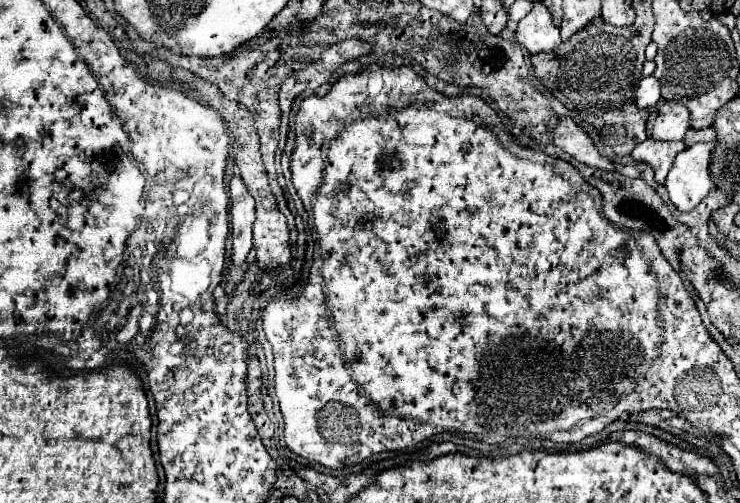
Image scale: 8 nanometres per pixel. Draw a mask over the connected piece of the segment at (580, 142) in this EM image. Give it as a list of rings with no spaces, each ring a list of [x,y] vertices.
[[[570,117],[558,119],[554,133],[552,133],[552,143],[584,165],[592,165],[598,169],[610,169],[610,171],[614,169],[612,161],[608,161],[596,151],[590,137]]]

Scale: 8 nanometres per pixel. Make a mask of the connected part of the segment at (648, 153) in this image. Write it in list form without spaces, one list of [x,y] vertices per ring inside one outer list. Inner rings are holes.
[[[646,139],[644,143],[636,145],[632,151],[632,159],[646,163],[654,169],[654,179],[658,185],[664,183],[676,155],[684,149],[682,141],[672,141],[672,143],[664,143],[664,141],[654,141],[654,139]]]

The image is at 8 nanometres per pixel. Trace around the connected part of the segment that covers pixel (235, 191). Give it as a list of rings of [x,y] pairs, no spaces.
[[[234,173],[228,189],[232,201],[230,221],[232,221],[232,263],[242,265],[252,249],[252,223],[254,223],[254,199],[242,183],[240,175]]]

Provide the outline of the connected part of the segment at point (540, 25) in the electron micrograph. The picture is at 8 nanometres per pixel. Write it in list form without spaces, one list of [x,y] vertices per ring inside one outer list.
[[[536,1],[532,11],[518,23],[516,41],[524,45],[532,55],[540,51],[552,51],[562,43],[560,31],[558,27],[554,27],[552,15],[544,7],[544,3]]]

